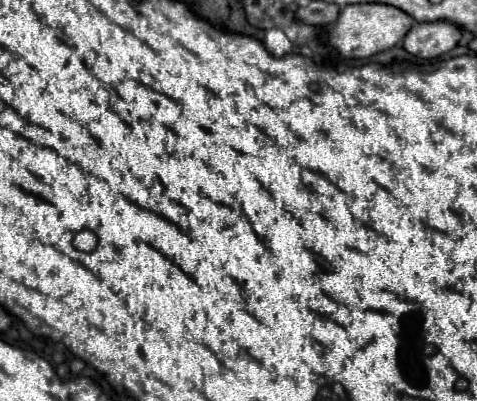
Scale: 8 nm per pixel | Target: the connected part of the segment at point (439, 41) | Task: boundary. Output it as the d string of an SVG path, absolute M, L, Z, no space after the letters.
M447 21L415 23L403 39L403 49L419 59L437 59L457 45L461 33L457 25Z

